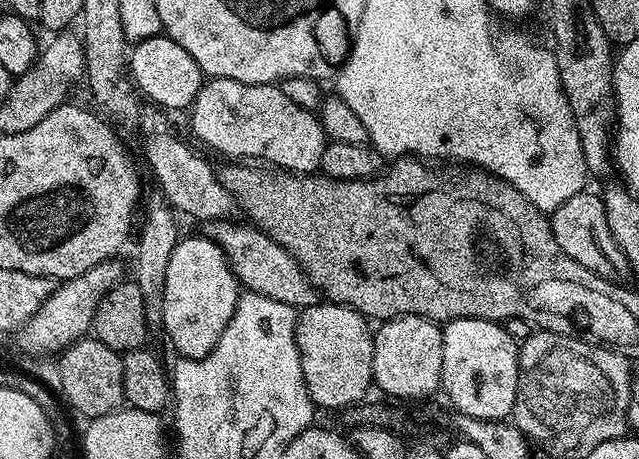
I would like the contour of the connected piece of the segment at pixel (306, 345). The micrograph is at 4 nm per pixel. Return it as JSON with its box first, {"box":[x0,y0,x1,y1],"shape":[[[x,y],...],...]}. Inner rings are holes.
{"box":[294,304,374,412],"shape":[[[317,304],[303,309],[294,324],[294,339],[300,352],[306,391],[315,407],[341,412],[348,406],[357,406],[369,395],[366,393],[372,390],[374,381],[374,335],[371,323],[358,311],[337,304]]]}

